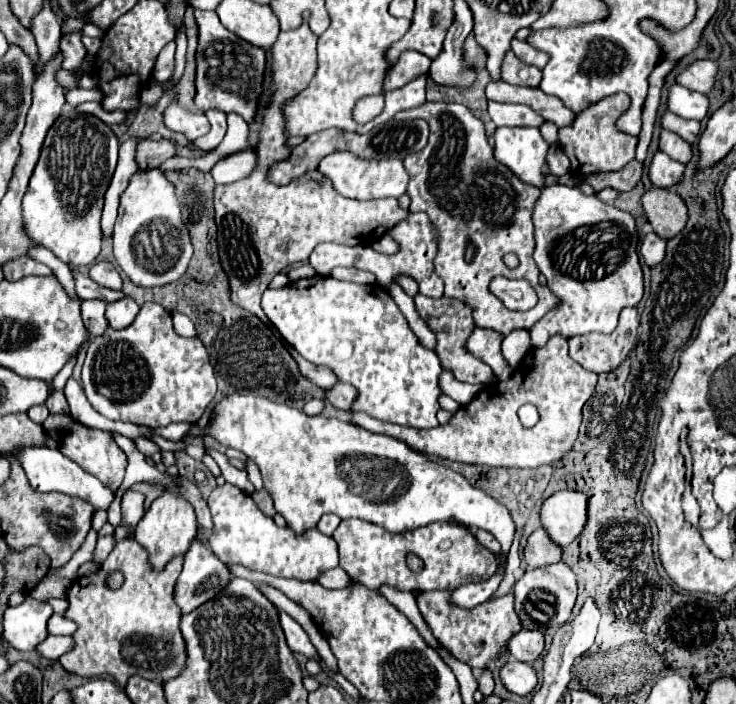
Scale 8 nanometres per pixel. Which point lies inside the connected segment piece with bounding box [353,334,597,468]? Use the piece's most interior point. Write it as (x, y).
(487, 432)

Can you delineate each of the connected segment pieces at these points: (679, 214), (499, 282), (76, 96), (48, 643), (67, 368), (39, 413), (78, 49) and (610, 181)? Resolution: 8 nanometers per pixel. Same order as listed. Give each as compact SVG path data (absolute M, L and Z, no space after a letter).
M653 186L641 198L647 222L659 238L667 240L677 236L687 222L687 206L681 196L669 188Z
M499 276L493 278L491 290L510 310L527 311L537 304L537 294L527 280L509 280Z
M73 88L67 92L67 104L69 104L69 106L77 106L77 104L87 102L87 100L95 100L95 102L99 102L99 94L95 94L95 88L90 90Z
M49 636L43 644L39 644L35 648L41 656L49 658L49 660L57 660L59 656L63 656L67 650L71 650L71 638L69 636Z
M75 354L75 356L71 356L71 358L69 358L69 362L63 366L63 370L55 376L55 380L53 380L55 390L63 390L63 388L65 388L67 380L71 378L71 372L73 372L73 368L75 368L75 362L77 362L77 354Z
M41 404L41 406L33 406L33 408L27 412L27 416L29 416L35 424L43 424L45 418L49 416L49 410L47 410L45 404Z
M71 32L61 38L61 54L63 54L63 68L77 70L85 58L85 46L81 42L81 32Z
M631 160L623 170L617 170L617 172L601 172L601 174L591 174L585 178L585 182L595 190L603 190L603 188L615 188L619 192L625 192L625 190L631 190L639 178L641 178L641 170L643 170L643 164L637 162L637 160Z

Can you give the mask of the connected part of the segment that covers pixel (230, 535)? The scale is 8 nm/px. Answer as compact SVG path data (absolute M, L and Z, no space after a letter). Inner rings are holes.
M227 482L211 492L207 504L217 530L215 540L209 540L209 546L225 564L241 564L271 576L301 581L313 581L321 572L339 565L338 545L331 536L321 534L317 528L311 528L301 536L297 536L291 528L279 528L273 518L267 518L257 508L251 496Z

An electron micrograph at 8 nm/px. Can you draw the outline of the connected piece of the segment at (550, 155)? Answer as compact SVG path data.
M549 146L549 150L547 150L547 166L549 166L549 172L553 176L563 176L569 170L569 158L563 154L561 148Z

